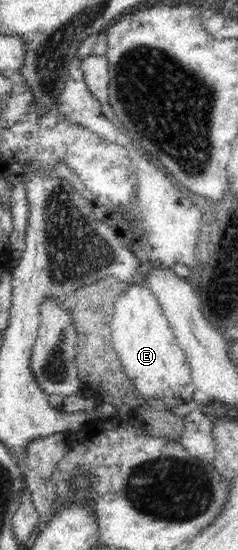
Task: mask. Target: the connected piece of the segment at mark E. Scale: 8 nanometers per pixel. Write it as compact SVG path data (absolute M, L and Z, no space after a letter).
M145 283L129 284L115 299L114 307L111 337L125 380L132 381L140 396L157 399L168 407L191 401L194 384L188 357L178 346L173 328L152 290Z

